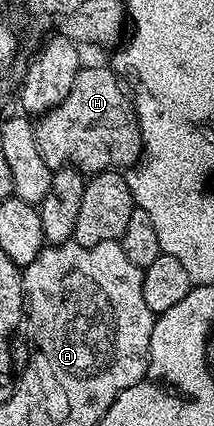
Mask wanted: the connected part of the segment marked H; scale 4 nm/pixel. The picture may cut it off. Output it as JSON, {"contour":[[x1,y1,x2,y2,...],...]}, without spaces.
{"contour":[[81,66,66,99,54,109,39,116,34,123,36,144,42,153,42,161,46,161,48,167,59,169,69,166,85,173,95,173,109,169,128,169,141,158,144,142,136,120,136,109,125,84,123,87,120,83,123,83,121,76,117,75,111,66]]}

